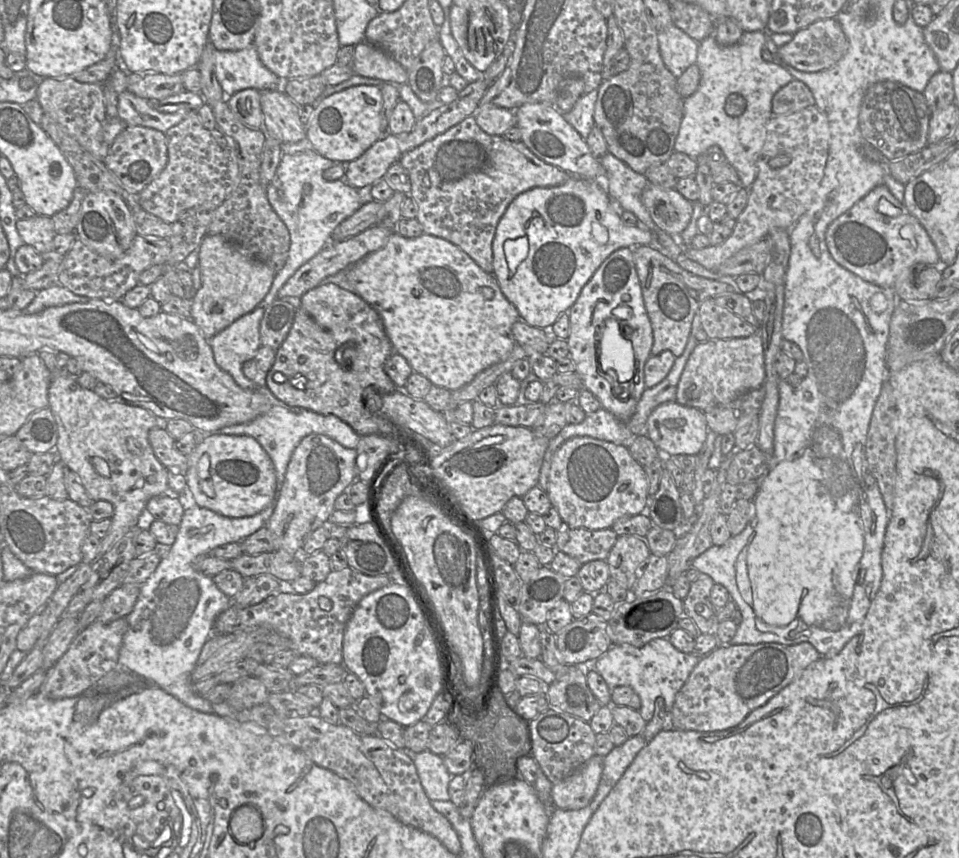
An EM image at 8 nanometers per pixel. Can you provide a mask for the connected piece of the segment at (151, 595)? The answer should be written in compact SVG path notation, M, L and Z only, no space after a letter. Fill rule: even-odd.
M276 500L256 515L239 518L226 517L197 505L184 510L174 543L163 552L154 573L141 584L137 602L132 612L125 617L128 628L119 652L118 664L120 668L127 669L154 682L168 694L194 710L214 713L213 704L206 697L199 696L194 692L194 682L191 675L204 644L214 632L216 618L231 606L232 599L216 586L212 577L198 572L194 568L194 561L199 556L209 556L208 553L216 547L241 542L265 526L274 511L275 503Z

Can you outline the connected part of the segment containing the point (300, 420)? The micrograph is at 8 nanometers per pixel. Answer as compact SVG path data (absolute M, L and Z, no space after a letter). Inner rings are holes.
M275 404L267 412L259 415L252 421L226 426L214 433L245 435L254 438L273 463L278 492L284 481L291 455L304 437L309 434L325 435L348 449L356 449L360 439L356 431L333 414L322 415L300 407L289 407L286 404Z

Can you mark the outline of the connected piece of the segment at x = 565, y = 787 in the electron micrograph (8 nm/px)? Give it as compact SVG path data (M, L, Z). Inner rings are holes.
M594 755L571 775L554 783L551 808L576 810L586 807L595 796L603 771L603 757Z

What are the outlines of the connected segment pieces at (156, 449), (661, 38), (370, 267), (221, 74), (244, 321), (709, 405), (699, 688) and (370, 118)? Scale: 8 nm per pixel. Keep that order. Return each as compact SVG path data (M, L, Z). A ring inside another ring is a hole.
M163 427L151 429L148 440L155 456L168 471L185 474L188 468L188 456L176 449L176 440Z
M670 25L658 32L659 50L668 70L678 78L691 65L695 64L699 42L683 30Z
M395 231L383 248L370 253L346 271L352 291L357 293L380 315L394 352L407 360L413 372L423 375L433 385L450 391L458 390L469 384L485 369L504 360L517 344L512 333L513 324L521 319L516 307L504 296L494 275L485 272L465 251L446 239L427 233L423 233L417 238L405 238Z
M254 45L237 51L216 50L215 72L226 95L247 89L281 89L283 80L261 61Z
M256 308L209 339L217 366L231 375L238 386L247 390L259 387L242 372L244 362L253 359L261 347L260 324L265 309Z
M759 332L745 338L709 339L697 343L692 351L681 374L675 401L701 411L710 410L764 386L765 380L764 347Z
M809 642L793 645L719 644L701 657L676 694L671 711L673 726L677 730L690 731L724 731L734 728L819 659L820 653Z
M376 85L352 86L321 100L306 126L311 148L335 163L359 158L384 135L380 114L382 100L382 92Z

